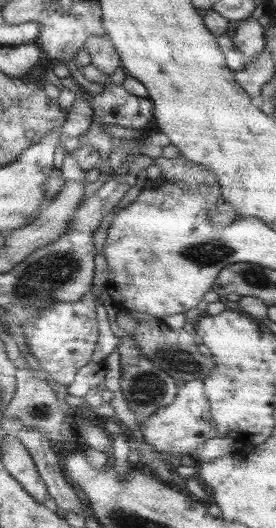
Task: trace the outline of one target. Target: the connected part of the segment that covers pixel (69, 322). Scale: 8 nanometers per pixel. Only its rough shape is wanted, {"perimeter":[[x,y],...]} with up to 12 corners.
{"perimeter":[[96,299],[54,303],[22,326],[27,351],[69,386],[91,361]]}

